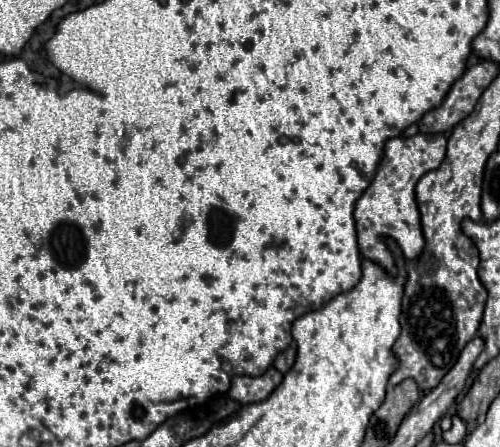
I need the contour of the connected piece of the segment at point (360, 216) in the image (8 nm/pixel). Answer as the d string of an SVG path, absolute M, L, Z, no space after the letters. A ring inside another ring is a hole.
M415 134L411 138L391 138L385 144L385 152L381 164L377 166L375 178L369 188L357 200L355 206L355 224L357 238L363 258L379 264L387 274L397 274L397 262L393 252L387 246L387 238L395 240L405 260L413 260L425 246L425 238L421 232L421 218L415 202L415 184L417 180L435 168L445 158L447 138L443 134Z

